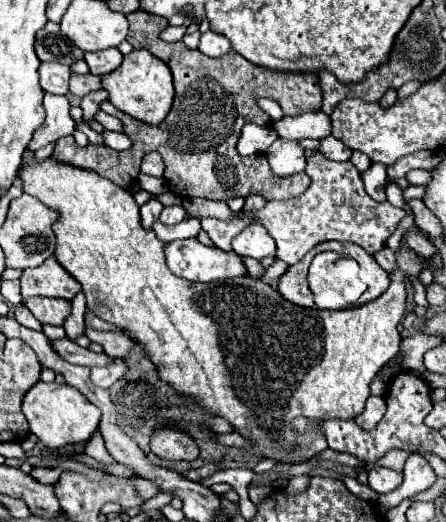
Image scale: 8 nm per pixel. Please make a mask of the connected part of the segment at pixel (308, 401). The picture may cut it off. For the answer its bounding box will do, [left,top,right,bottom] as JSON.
[19,155,425,465]

